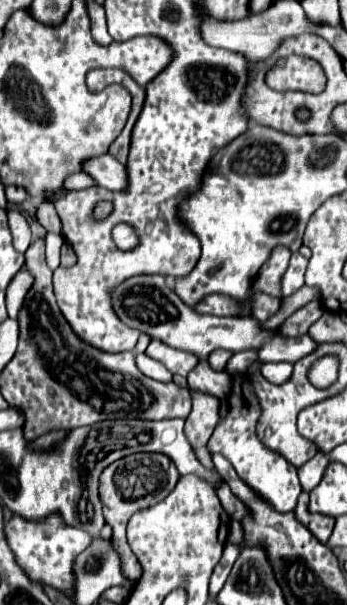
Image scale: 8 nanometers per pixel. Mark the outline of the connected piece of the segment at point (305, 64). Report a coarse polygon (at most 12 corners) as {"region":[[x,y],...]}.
{"region":[[286,56],[268,70],[272,90],[322,92],[326,74],[308,56]]}

